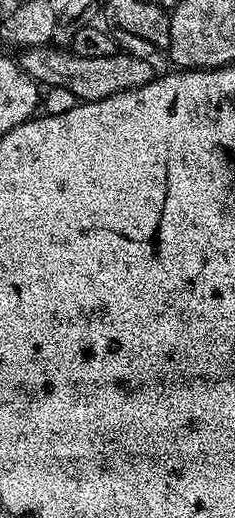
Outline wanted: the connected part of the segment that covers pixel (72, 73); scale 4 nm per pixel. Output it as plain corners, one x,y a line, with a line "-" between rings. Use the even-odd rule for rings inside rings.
54,45
32,46
18,55
19,67
27,75
44,87
60,86
69,88
80,102
105,100
117,92
141,88
153,77
152,63
146,58
136,58
133,54
116,52
113,56
77,56
70,49
56,48

